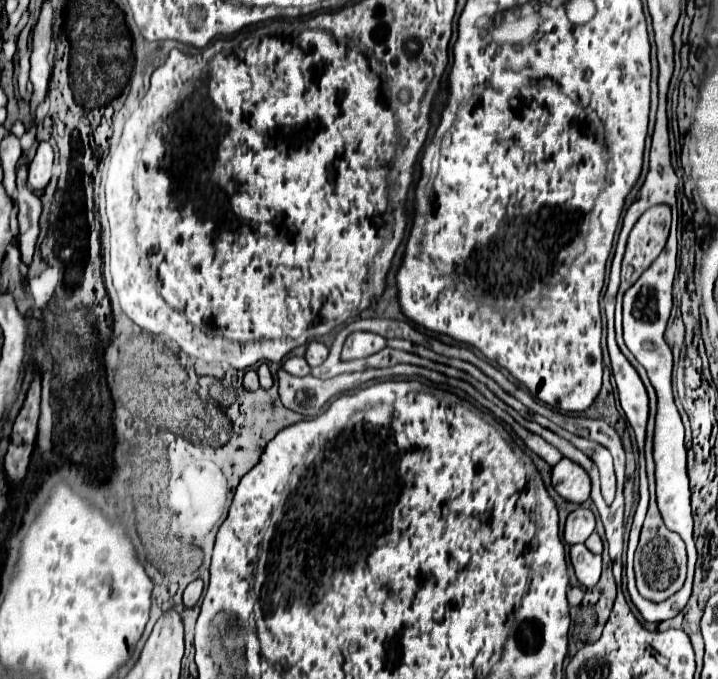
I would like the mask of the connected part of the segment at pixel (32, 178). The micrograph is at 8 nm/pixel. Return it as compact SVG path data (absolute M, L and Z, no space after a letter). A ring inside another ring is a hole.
M41 141L37 155L29 165L29 187L33 191L41 191L47 187L51 179L51 167L53 167L53 147L47 141Z

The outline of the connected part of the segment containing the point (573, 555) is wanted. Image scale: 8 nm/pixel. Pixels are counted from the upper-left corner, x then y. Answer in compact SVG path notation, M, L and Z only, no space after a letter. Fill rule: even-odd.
M571 545L569 551L575 577L583 587L593 587L601 575L601 555L593 555L585 545Z

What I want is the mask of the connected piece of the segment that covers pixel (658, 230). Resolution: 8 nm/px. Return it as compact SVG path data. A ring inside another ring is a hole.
M655 205L655 209L647 209L647 213L641 215L627 241L619 295L623 295L641 277L641 273L661 255L669 237L669 227L671 209L667 209L667 205Z

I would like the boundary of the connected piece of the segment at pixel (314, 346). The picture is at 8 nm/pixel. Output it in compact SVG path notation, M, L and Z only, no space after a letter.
M311 341L307 347L307 353L305 353L305 361L309 363L309 367L317 367L327 359L327 355L329 355L329 349L323 343Z

